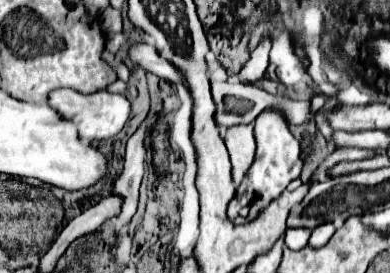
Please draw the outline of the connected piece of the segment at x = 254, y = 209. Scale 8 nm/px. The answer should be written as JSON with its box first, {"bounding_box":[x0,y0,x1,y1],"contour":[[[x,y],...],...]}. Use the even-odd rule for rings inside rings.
{"bounding_box":[227,109,301,223],"contour":[[[267,109],[267,111],[263,111],[263,113],[257,117],[257,121],[255,121],[255,141],[257,141],[255,161],[253,161],[253,165],[249,167],[249,171],[247,171],[247,175],[245,175],[245,181],[235,189],[235,197],[231,199],[231,203],[229,203],[229,207],[227,207],[227,215],[229,215],[229,219],[231,219],[233,223],[239,223],[239,213],[241,213],[241,211],[247,213],[247,215],[245,215],[247,219],[243,219],[243,221],[255,219],[255,217],[261,213],[261,209],[265,209],[273,199],[277,199],[277,197],[285,191],[285,187],[287,187],[293,179],[297,179],[299,173],[301,173],[301,149],[299,149],[299,143],[297,143],[297,139],[291,135],[289,125],[285,123],[285,119],[283,119],[283,115],[281,115],[279,111]]]}

